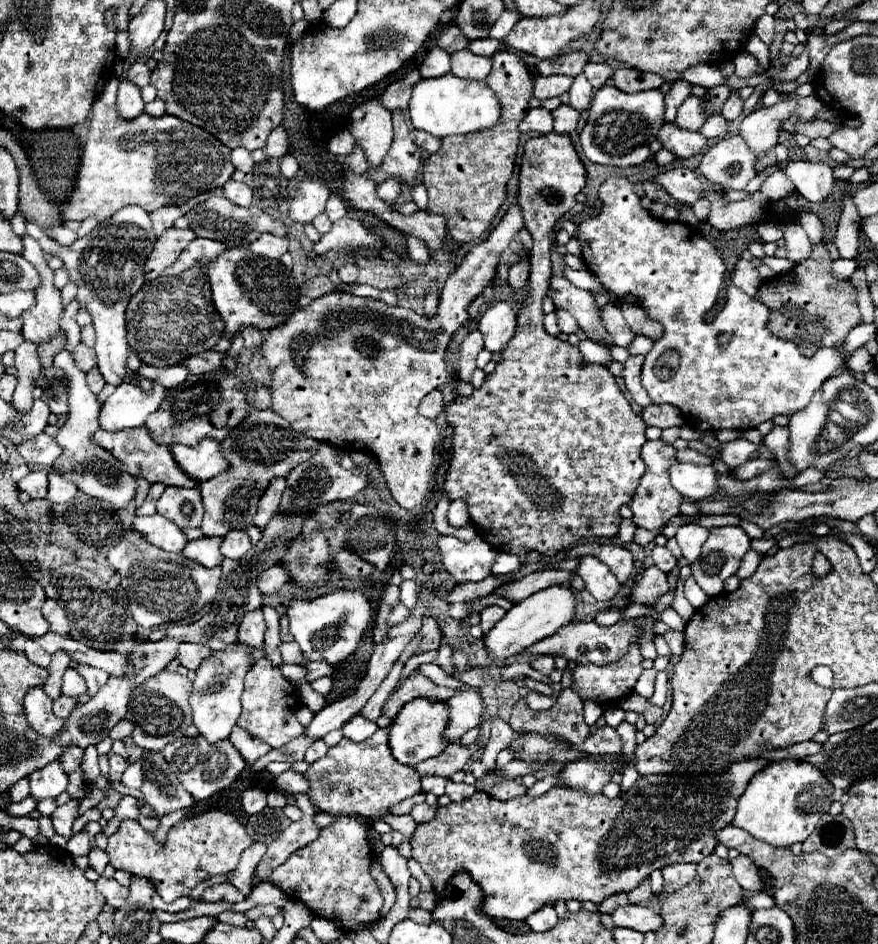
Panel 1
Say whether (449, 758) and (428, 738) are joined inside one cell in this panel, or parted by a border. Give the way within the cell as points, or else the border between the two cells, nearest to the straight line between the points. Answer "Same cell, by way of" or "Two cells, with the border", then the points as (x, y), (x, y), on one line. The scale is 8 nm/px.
Two cells, with the border (414, 768), (418, 763), (440, 755), (448, 747), (449, 743)

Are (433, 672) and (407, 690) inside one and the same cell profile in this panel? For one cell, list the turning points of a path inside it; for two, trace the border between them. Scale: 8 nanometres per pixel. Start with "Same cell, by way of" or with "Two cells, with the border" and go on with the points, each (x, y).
Two cells, with the border (418, 670), (421, 671), (421, 673), (423, 673), (425, 677), (428, 677), (435, 685), (438, 685), (439, 687), (448, 687), (449, 689), (457, 690)

